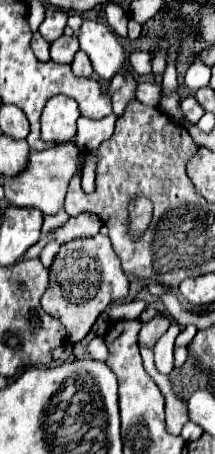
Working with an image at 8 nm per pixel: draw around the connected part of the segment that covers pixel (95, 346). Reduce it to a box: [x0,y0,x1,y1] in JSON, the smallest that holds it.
[87,336,109,360]

